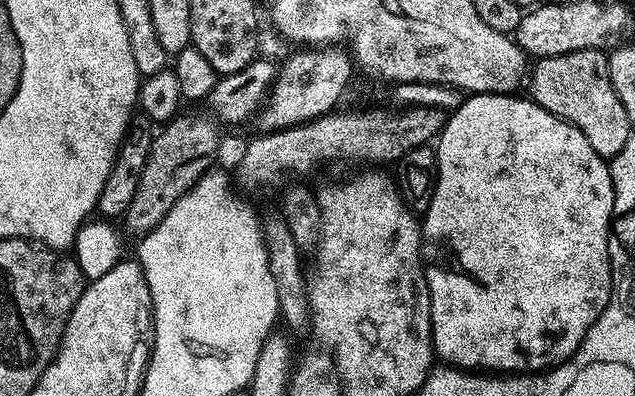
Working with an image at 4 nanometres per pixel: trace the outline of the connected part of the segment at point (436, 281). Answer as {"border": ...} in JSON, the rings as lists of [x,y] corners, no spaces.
{"border":[[[477,93],[465,99],[457,109],[451,110],[434,148],[436,150],[436,185],[432,188],[430,207],[422,215],[420,255],[424,263],[424,277],[428,281],[428,290],[430,291],[430,323],[432,324],[432,348],[435,356],[439,360],[441,357],[444,360],[441,362],[448,367],[469,371],[499,371],[504,375],[547,371],[552,366],[560,364],[561,361],[565,361],[566,358],[572,356],[572,352],[580,346],[586,331],[590,331],[590,327],[598,319],[598,315],[602,315],[602,311],[612,298],[612,260],[608,254],[608,232],[612,229],[612,212],[614,211],[616,192],[614,191],[609,162],[600,157],[598,151],[594,151],[594,147],[590,147],[590,139],[586,139],[586,135],[582,135],[582,131],[578,131],[578,127],[566,123],[561,117],[554,116],[553,113],[546,111],[531,99],[523,101],[520,95],[505,95],[502,93]]]}

